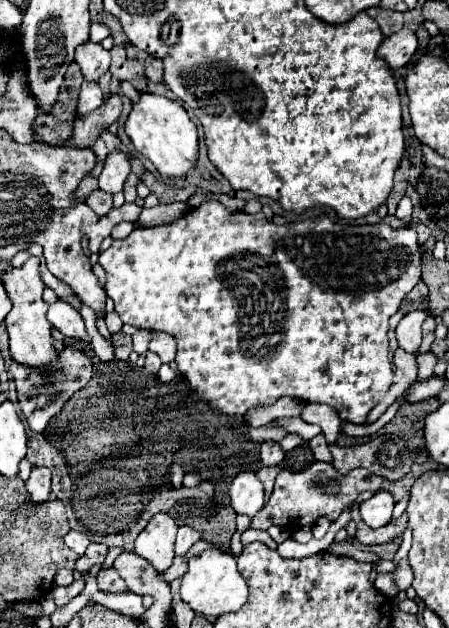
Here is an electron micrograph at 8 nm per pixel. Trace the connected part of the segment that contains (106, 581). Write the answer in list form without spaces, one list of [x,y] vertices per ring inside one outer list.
[[[111,567],[111,569],[103,569],[97,575],[97,585],[103,593],[127,593],[127,585],[125,581],[119,577],[119,573]]]

